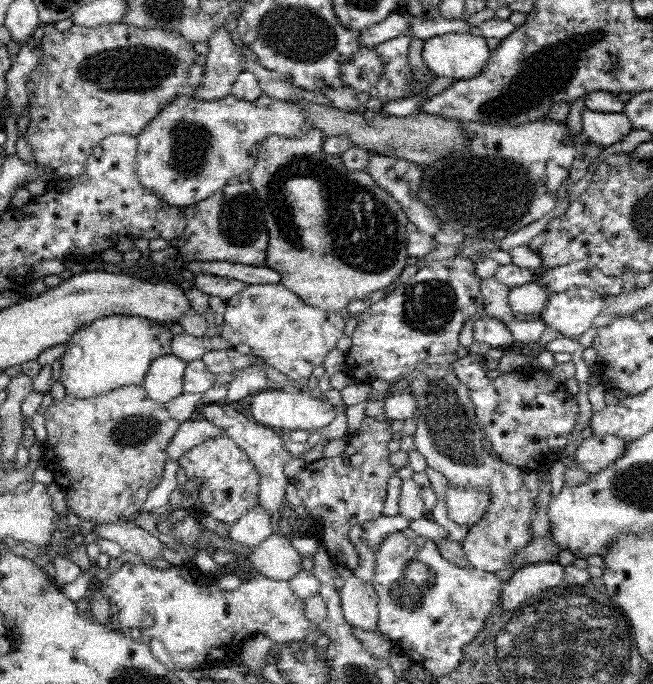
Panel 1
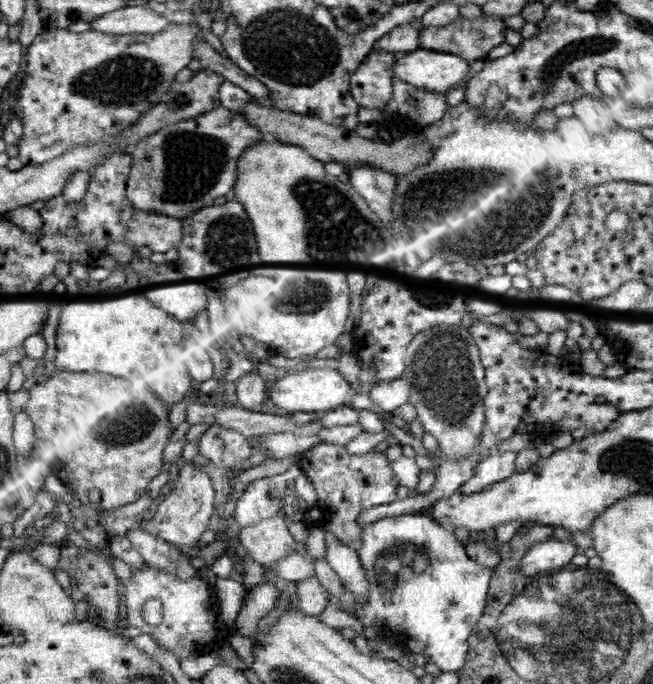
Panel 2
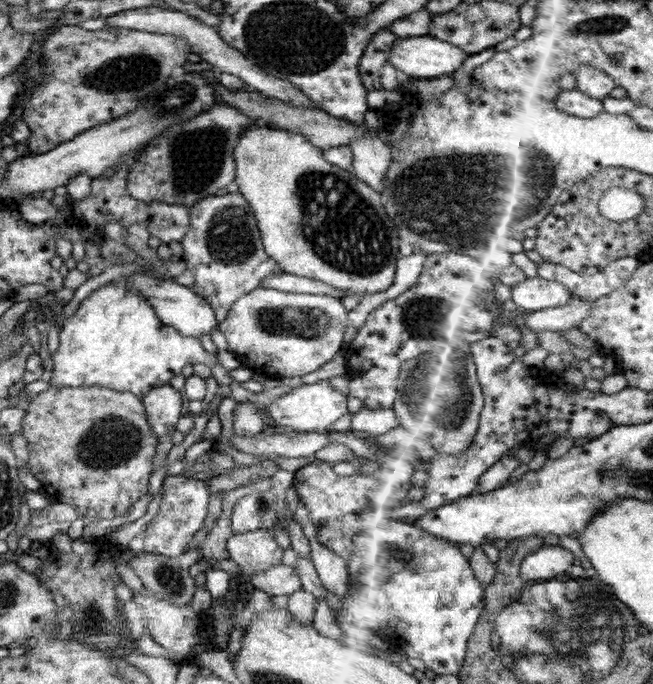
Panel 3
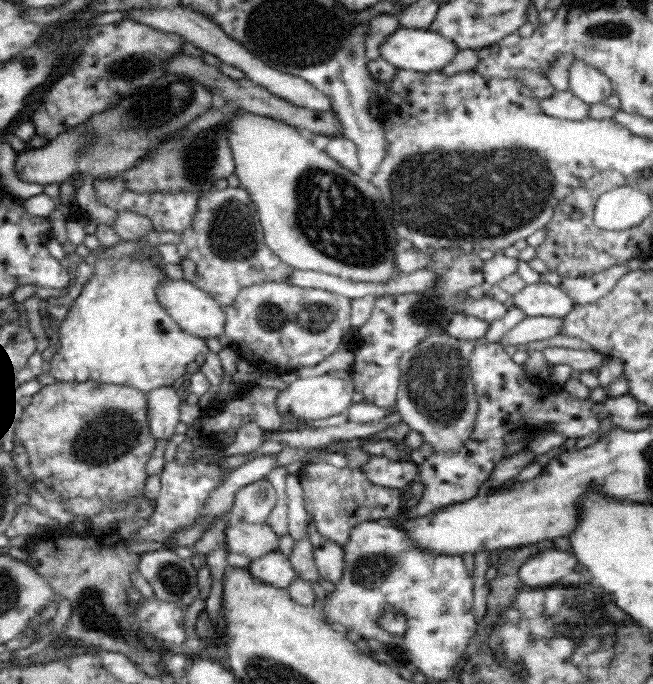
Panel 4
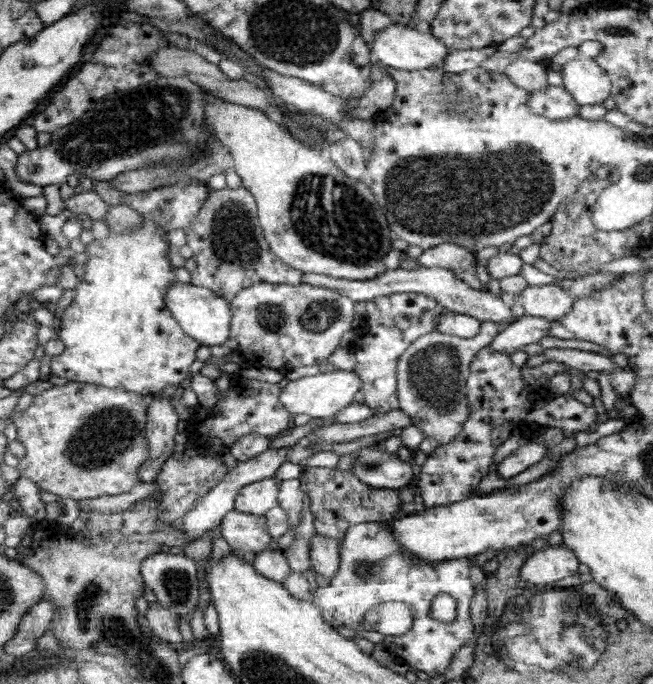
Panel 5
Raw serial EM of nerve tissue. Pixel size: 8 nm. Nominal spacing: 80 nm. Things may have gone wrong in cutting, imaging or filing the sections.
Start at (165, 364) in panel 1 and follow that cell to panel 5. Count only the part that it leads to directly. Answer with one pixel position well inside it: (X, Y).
(164, 420)

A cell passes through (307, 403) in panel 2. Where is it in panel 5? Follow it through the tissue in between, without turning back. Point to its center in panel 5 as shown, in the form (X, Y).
(321, 397)

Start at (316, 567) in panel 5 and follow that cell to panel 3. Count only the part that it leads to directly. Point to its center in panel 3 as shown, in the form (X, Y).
(333, 572)

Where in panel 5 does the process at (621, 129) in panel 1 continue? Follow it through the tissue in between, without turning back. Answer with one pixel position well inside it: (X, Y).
(555, 103)

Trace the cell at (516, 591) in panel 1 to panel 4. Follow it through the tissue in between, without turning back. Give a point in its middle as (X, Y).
(545, 568)

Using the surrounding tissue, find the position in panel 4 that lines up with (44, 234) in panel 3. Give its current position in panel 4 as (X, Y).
(46, 228)

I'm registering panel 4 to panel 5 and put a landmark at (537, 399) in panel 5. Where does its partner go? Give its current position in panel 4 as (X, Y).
(537, 399)

